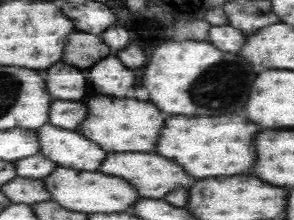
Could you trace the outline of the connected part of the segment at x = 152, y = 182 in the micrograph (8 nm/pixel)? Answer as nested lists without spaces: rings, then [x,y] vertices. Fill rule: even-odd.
[[[109,154],[103,174],[129,178],[143,198],[163,198],[167,192],[195,180],[181,166],[157,154]]]

